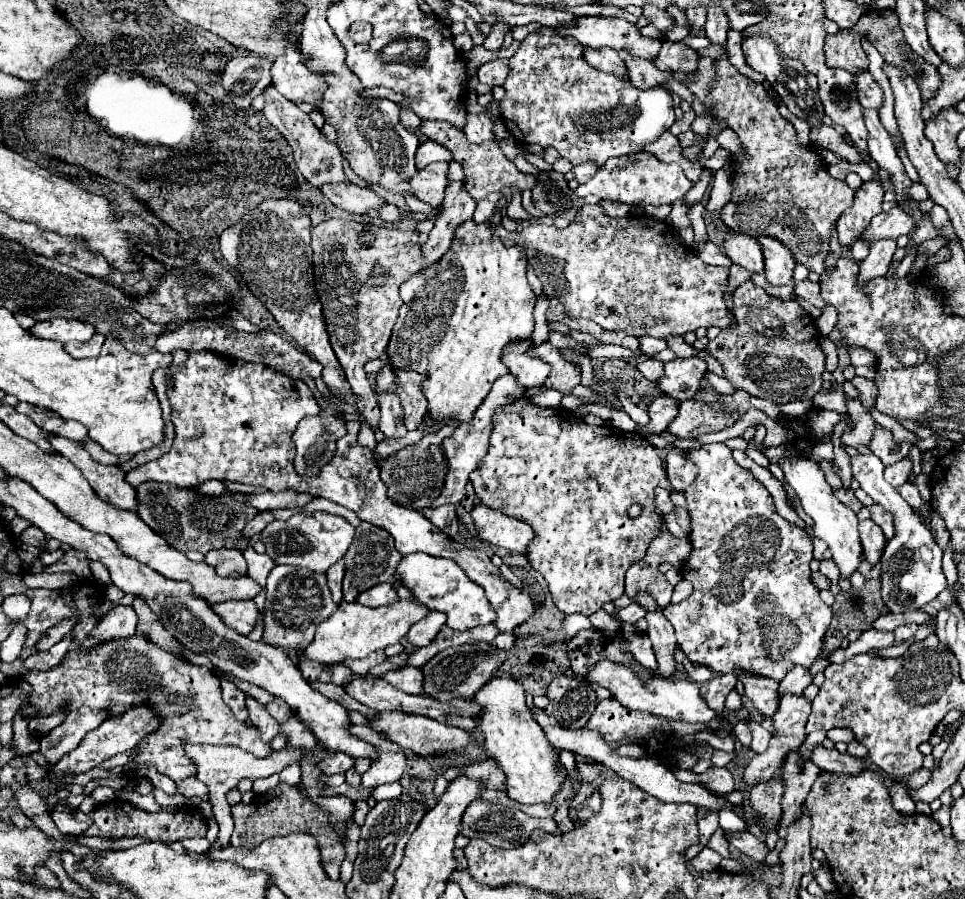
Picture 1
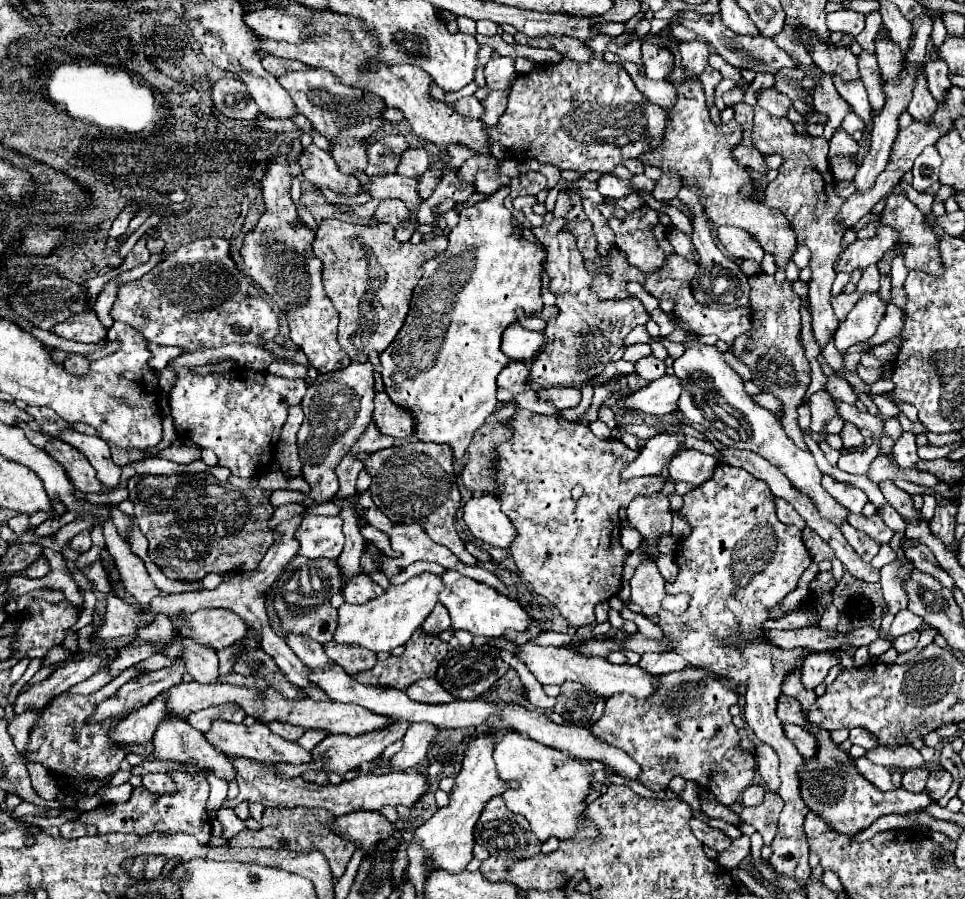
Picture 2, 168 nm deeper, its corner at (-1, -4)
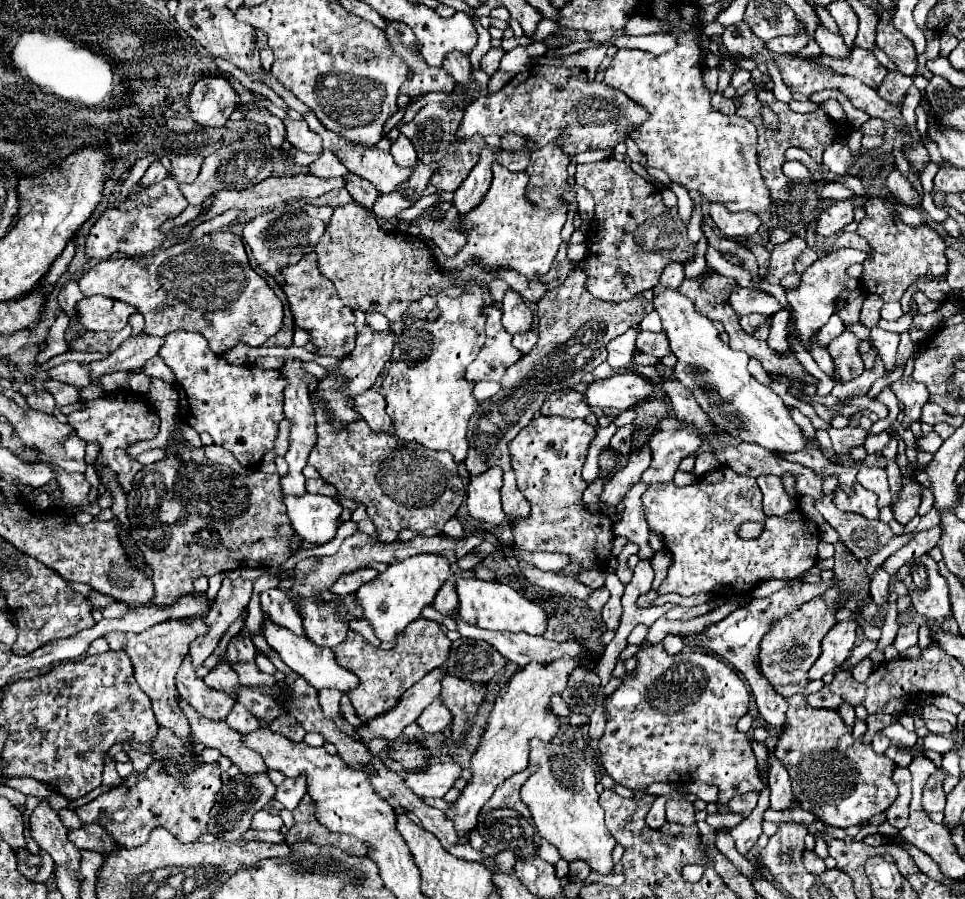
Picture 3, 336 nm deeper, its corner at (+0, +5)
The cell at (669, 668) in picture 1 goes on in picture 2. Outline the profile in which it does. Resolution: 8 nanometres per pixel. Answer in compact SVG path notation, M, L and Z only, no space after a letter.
M647 557L635 567L631 577L631 601L641 607L643 615L657 615L665 597L665 579L661 577L655 557Z

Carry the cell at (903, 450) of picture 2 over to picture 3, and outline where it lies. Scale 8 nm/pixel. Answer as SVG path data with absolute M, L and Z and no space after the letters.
M902 376L890 388L896 394L896 398L904 404L904 414L902 414L900 424L902 424L902 428L908 430L912 426L912 422L920 420L922 408L928 402L928 390L924 384L914 382L910 376Z

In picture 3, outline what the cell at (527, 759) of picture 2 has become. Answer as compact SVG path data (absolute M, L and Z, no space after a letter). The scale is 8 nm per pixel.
M538 738L530 740L530 766L538 766L538 770L522 784L520 794L532 812L538 834L554 844L564 860L586 860L592 870L610 874L616 840L606 828L604 810L598 804L594 766L574 744L558 740L542 742Z

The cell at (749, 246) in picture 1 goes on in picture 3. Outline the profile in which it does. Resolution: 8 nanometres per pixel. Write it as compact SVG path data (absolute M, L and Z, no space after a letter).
M712 204L710 216L726 238L732 238L732 240L738 240L738 242L746 242L746 240L754 238L760 224L762 224L756 214L752 214L752 212L732 214L722 204Z

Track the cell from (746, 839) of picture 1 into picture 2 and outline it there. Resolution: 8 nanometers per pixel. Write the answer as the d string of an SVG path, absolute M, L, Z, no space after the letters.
M693 817L693 819L689 821L689 827L691 827L693 835L695 835L701 843L705 843L705 845L711 847L711 849L715 849L717 853L725 851L725 849L731 845L731 839L729 839L723 831L707 827L701 819L695 819L695 817Z

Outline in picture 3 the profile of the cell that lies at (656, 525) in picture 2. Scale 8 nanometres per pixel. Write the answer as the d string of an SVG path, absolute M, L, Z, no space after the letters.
M694 426L676 432L654 432L648 440L652 448L652 464L642 474L642 482L658 484L670 482L682 458L698 450L702 442L702 432Z

